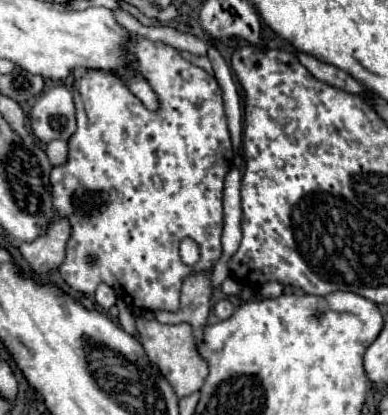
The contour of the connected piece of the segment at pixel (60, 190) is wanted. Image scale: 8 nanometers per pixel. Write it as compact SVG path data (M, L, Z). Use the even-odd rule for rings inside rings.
M137 37L137 43L133 43L133 55L137 55L137 75L145 75L145 79L149 79L149 85L153 87L157 99L159 99L159 109L157 111L149 111L141 99L137 99L129 87L125 87L125 83L121 83L121 79L117 79L117 75L113 75L113 71L93 71L93 69L80 69L73 71L74 88L73 98L76 108L76 131L69 139L69 157L67 163L63 165L55 165L51 171L51 195L53 195L53 219L61 219L65 217L71 225L71 237L67 241L67 253L63 263L59 265L59 273L61 277L67 281L69 287L73 287L79 293L85 295L93 295L99 283L107 283L109 287L115 289L117 297L123 299L129 307L137 307L137 309L149 309L149 311L179 311L179 291L181 291L181 283L187 275L195 273L195 271L203 271L203 269L213 269L213 265L219 261L221 257L221 231L223 231L223 205L221 205L221 197L223 197L223 179L225 173L229 171L231 163L233 163L233 147L231 147L231 139L229 139L229 131L227 131L227 119L225 119L225 111L221 117L221 89L215 81L213 75L209 75L205 69L193 65L191 61L183 59L181 53L163 43L163 41L151 41L145 37ZM189 237L199 245L199 261L189 267L181 261L179 255L179 245L181 241Z

